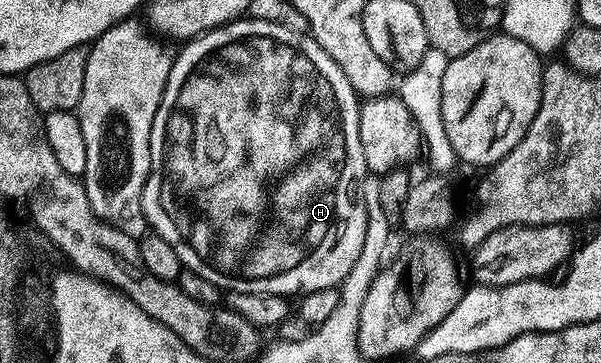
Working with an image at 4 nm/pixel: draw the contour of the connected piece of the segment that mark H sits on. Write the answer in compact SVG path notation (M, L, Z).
M250 16L244 17L242 20L228 22L226 26L219 26L215 30L207 31L206 34L200 34L198 38L190 39L184 46L187 47L180 54L174 55L171 71L165 84L165 92L161 96L161 104L157 108L157 116L153 120L153 128L151 129L151 171L143 189L143 214L147 217L148 227L165 240L169 240L173 252L177 252L177 256L182 260L186 269L205 276L205 280L217 284L220 291L223 292L261 292L262 294L302 296L321 288L339 286L349 270L353 268L353 264L356 263L357 256L361 253L362 244L365 242L367 212L365 203L360 200L360 190L369 175L365 164L365 152L361 152L361 136L359 135L359 107L361 102L355 89L349 84L349 80L345 80L345 72L341 72L341 68L337 68L334 60L321 49L314 38L307 34L298 34L289 28L281 28L281 24L269 24Z

